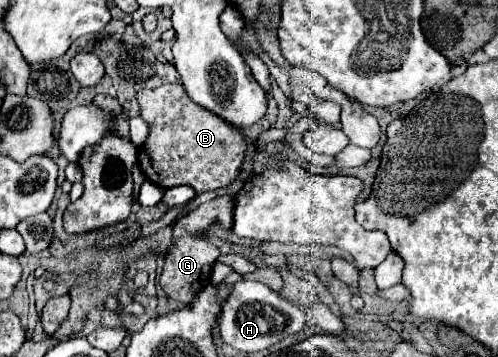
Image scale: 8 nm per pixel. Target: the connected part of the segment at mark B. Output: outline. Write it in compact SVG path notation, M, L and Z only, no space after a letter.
M168 83L158 89L152 89L152 91L144 89L138 93L138 103L142 107L142 119L148 121L148 125L150 125L150 135L148 135L146 143L142 145L138 163L142 165L142 171L146 173L146 177L152 183L166 187L166 189L176 187L176 185L190 185L190 187L194 187L196 193L204 193L204 191L228 187L236 179L236 175L242 167L244 155L246 155L244 135L238 129L226 125L220 117L214 117L214 113L194 105L186 97L186 91L182 85Z

